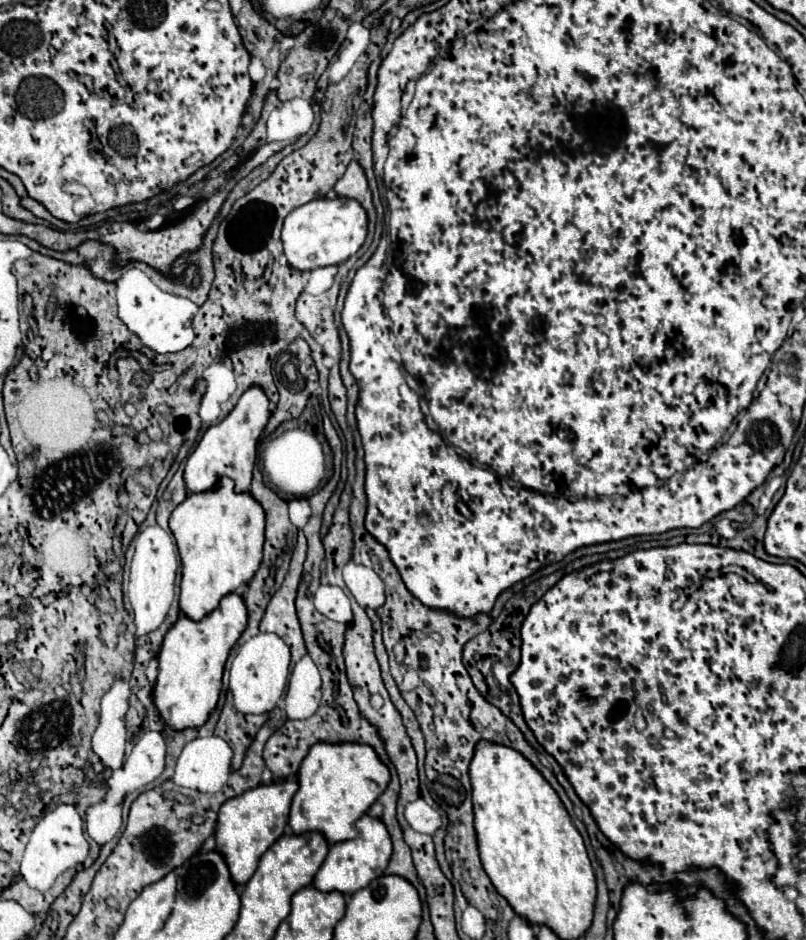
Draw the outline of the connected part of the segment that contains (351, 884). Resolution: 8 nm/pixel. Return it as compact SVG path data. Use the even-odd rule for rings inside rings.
M364 814L356 822L356 828L360 830L360 838L336 842L330 846L324 864L320 866L320 870L314 876L316 888L324 888L324 892L328 892L328 888L340 888L340 892L352 894L352 892L368 886L376 876L380 876L386 870L390 854L392 854L392 840L390 840L390 834L388 834L384 822L380 818Z

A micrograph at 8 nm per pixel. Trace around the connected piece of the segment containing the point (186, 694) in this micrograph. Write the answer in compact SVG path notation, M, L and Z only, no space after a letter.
M228 594L220 600L218 610L206 614L200 622L180 614L178 622L164 636L158 660L158 678L154 686L154 704L162 720L174 728L198 728L216 708L222 690L222 672L226 658L248 624L248 610L238 594Z

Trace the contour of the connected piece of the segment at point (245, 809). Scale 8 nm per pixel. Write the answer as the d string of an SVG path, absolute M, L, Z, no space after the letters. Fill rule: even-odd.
M296 780L260 784L244 792L242 796L236 796L222 804L216 826L216 850L224 854L228 868L232 872L232 880L236 880L236 884L246 884L252 878L260 856L274 844L274 840L278 840L284 834L290 802L296 790Z

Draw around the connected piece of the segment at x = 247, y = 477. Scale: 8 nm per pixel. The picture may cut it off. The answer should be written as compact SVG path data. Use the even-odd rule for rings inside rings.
M250 386L234 406L234 410L216 426L210 426L196 450L190 454L184 470L184 482L190 492L212 490L220 476L228 476L236 482L236 492L246 492L250 488L252 470L256 464L258 438L264 432L270 418L270 400L260 386Z

